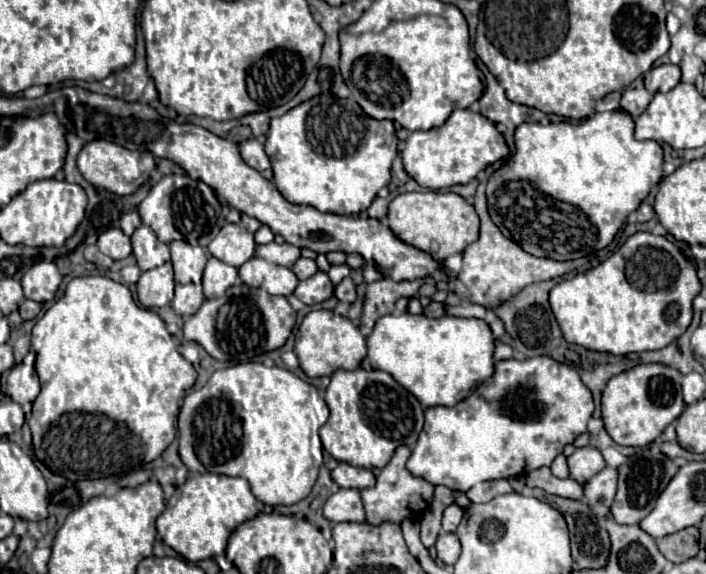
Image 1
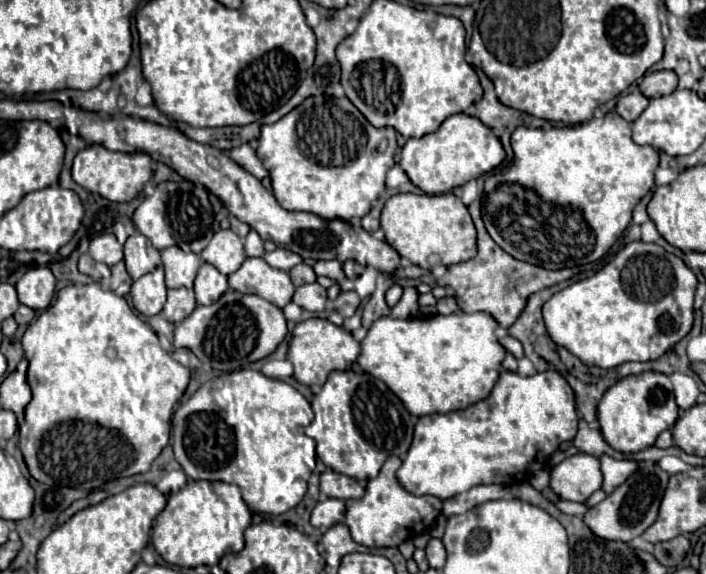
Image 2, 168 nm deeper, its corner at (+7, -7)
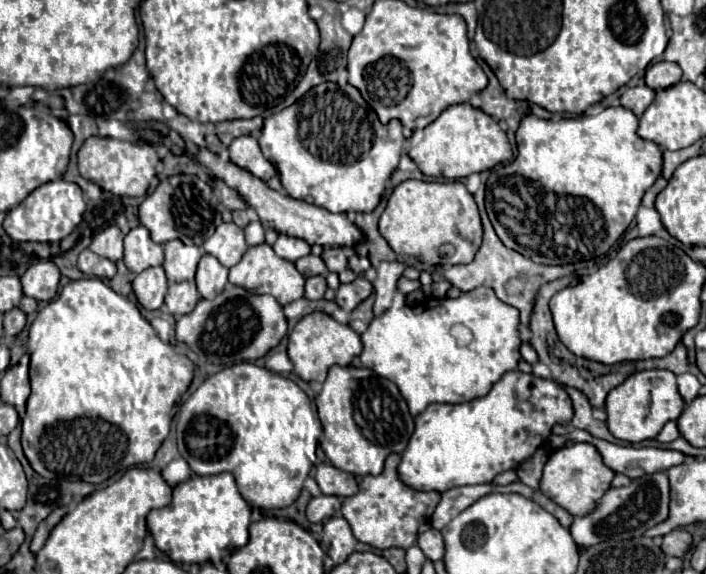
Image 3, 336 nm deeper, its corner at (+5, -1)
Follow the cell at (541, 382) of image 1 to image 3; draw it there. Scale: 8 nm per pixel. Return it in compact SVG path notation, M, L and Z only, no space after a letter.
M521 371L505 373L485 397L473 399L469 403L433 403L423 413L415 417L415 431L401 455L399 479L417 491L447 491L461 485L491 483L497 473L517 469L527 457L531 457L551 435L555 423L571 421L573 405L565 389L547 379L527 375Z

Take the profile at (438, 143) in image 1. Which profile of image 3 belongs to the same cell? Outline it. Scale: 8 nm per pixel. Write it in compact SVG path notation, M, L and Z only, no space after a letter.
M469 103L451 105L425 129L417 129L411 137L409 151L409 157L417 163L423 175L445 179L461 179L471 173L493 169L497 163L509 161L511 155L511 143L499 123Z

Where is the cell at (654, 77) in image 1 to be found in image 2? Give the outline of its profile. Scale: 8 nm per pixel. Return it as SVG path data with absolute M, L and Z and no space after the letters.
M653 71L645 75L639 83L641 93L649 99L669 95L675 87L677 87L677 75L673 75L673 71Z

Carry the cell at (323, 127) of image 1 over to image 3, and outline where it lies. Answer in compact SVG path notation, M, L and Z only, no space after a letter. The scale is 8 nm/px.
M327 81L309 89L291 107L267 117L259 137L259 147L263 155L277 167L283 189L289 193L289 197L313 203L331 213L363 213L373 211L379 205L385 181L397 169L405 143L401 129L403 127L397 119L383 125L359 91L353 89L351 97L347 91L341 91L337 83Z

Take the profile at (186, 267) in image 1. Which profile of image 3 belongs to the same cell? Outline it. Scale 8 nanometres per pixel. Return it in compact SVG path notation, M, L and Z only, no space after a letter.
M167 241L165 243L165 263L163 269L167 279L173 281L193 281L199 259L203 257L203 249L197 245L185 245L183 241Z

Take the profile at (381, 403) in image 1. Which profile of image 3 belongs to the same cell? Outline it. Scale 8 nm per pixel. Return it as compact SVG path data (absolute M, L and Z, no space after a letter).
M333 365L329 369L329 375L323 383L321 393L315 397L317 403L317 413L323 425L323 437L321 437L321 449L325 451L327 459L331 461L333 467L347 471L351 475L379 475L383 471L385 457L389 453L403 453L407 447L407 441L413 433L413 417L409 415L407 403L401 397L399 389L395 383L389 379L383 379L375 375L371 369L355 369L355 367L339 367Z

